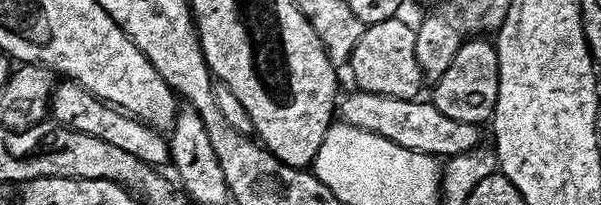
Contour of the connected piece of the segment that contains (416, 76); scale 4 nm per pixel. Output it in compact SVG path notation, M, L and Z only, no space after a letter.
M397 16L373 26L365 26L358 44L354 44L350 59L352 78L359 89L395 98L415 99L419 95L416 93L420 90L420 81L424 82L426 75L415 56L416 31L402 19Z

